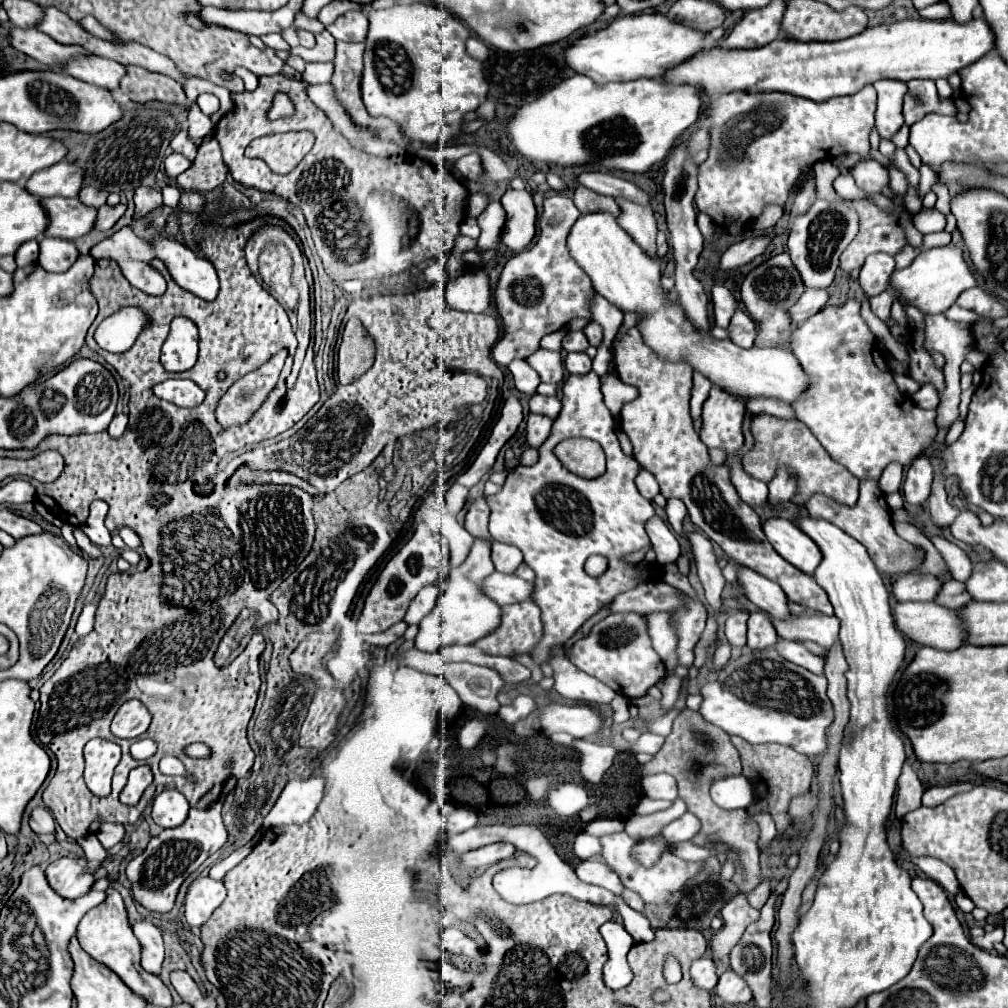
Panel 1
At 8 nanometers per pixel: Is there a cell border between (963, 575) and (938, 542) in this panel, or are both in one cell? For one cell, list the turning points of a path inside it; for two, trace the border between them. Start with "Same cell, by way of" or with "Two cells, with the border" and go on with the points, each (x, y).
Same cell, by way of (957, 557)

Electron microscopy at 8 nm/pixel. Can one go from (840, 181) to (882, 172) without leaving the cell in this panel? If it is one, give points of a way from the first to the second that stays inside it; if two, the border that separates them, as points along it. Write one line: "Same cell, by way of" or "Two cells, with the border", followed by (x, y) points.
Two cells, with the border (850, 172), (851, 174), (853, 174), (854, 181), (856, 182), (856, 185), (859, 187), (859, 190), (862, 190), (863, 194), (867, 194), (868, 197)

